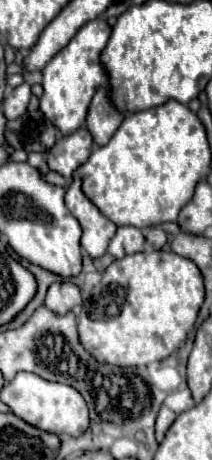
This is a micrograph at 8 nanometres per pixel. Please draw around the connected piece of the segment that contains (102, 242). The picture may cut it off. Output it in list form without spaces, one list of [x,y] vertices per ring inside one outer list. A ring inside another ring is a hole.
[[[74,179],[72,185],[66,189],[66,207],[82,225],[80,245],[92,259],[102,257],[108,249],[108,241],[118,227],[110,219],[106,219],[98,211],[98,207],[82,193],[80,179]]]

